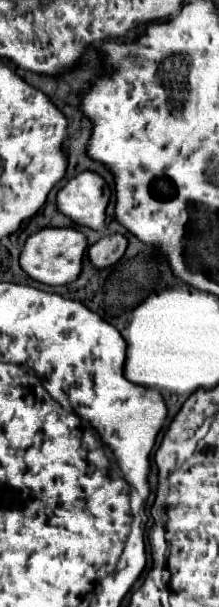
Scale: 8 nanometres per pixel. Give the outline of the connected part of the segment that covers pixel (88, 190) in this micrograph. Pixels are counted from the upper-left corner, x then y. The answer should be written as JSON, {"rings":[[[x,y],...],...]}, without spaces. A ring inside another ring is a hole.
{"rings":[[[82,172],[58,192],[58,210],[76,224],[102,230],[110,204],[110,190],[106,194],[106,186],[108,184],[100,174]]]}

